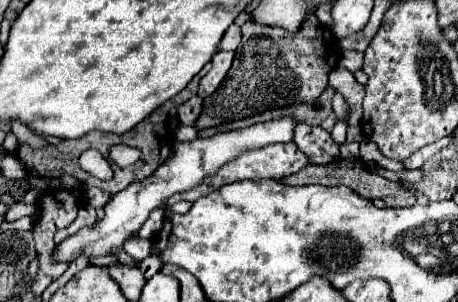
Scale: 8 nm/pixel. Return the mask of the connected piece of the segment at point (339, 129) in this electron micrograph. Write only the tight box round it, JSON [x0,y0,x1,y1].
[330,110,350,145]

